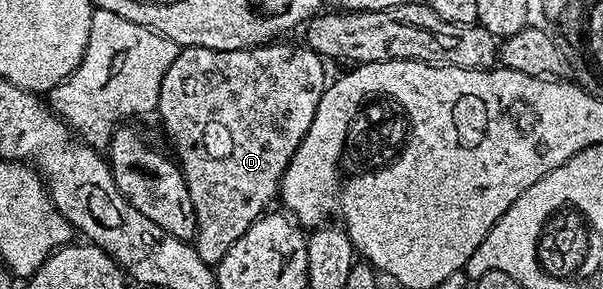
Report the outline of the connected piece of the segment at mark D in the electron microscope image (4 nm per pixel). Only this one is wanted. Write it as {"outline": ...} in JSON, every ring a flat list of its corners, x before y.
{"outline":[[270,42,264,45,264,48,258,46,256,48,244,48,243,50,181,48,177,53,175,62,171,62,167,74,163,74,163,86,159,86,159,102,155,112,156,115,161,115,161,124,165,127,165,132,169,135,174,150,177,151,175,159,181,165,181,172,185,175,185,181,187,182,187,190,191,194,191,206,195,208,195,218,197,219,197,234,195,237,197,253,199,258,203,258,203,262,207,262,210,266,216,266,227,254,230,246,270,207,268,204,272,200,276,201,278,199,283,174,287,170,299,142,303,142,303,138,311,126,311,118,315,118,319,98,327,87,327,79,325,80,327,64,318,52,313,52,310,48,304,46,296,48,293,44,281,43,285,42]]}

